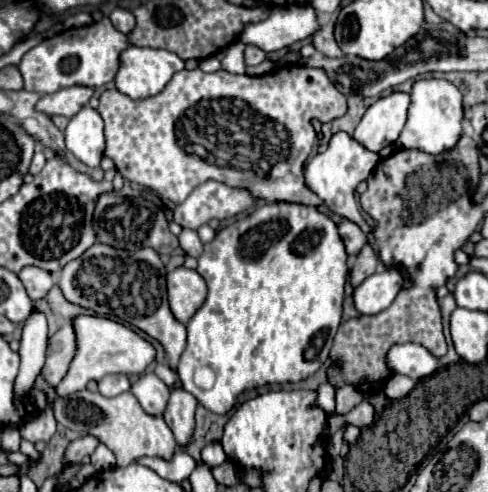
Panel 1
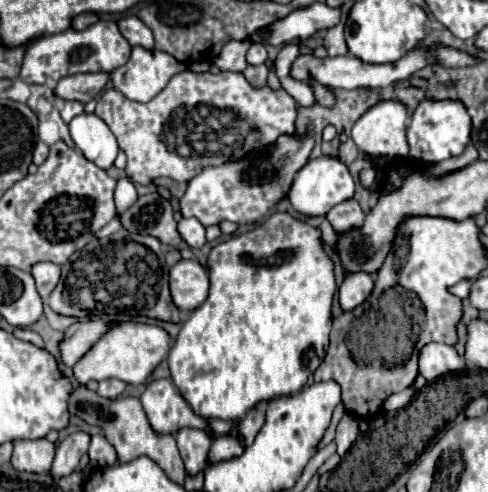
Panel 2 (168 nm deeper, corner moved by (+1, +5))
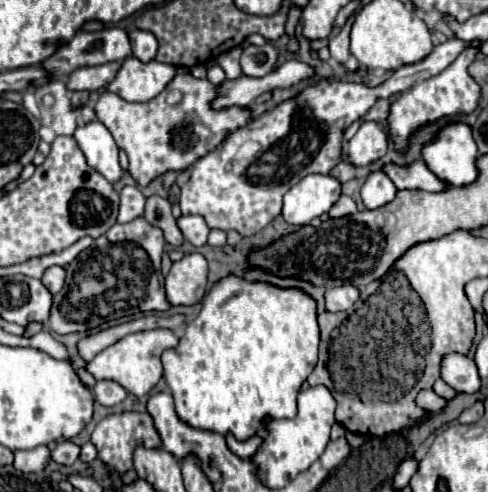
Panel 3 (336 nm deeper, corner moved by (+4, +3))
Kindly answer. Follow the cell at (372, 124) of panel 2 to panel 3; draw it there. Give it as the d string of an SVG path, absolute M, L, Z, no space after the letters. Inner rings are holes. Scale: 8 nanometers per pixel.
M362 122L360 130L348 142L346 160L352 166L368 166L370 162L382 158L388 150L388 136L376 122Z

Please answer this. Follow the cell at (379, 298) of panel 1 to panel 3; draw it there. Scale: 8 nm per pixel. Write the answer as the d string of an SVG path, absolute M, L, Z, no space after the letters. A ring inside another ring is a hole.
M344 284L338 288L330 288L324 294L324 302L326 302L326 310L328 312L340 312L340 310L348 310L354 306L354 302L358 300L360 292L356 286L352 284Z

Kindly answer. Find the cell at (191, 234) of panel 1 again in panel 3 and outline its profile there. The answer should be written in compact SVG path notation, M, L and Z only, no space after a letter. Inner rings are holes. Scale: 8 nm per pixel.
M190 214L190 216L180 216L178 218L178 226L184 234L184 238L194 244L194 246L204 246L208 240L208 224L204 222L204 218L200 218L198 214Z

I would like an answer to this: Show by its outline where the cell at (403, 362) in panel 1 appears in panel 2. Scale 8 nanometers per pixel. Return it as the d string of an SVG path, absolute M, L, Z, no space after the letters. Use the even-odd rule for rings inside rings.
M431 342L431 344L425 344L419 352L419 374L427 382L431 382L437 376L443 376L447 372L457 372L457 370L465 370L465 368L467 368L467 364L455 352L453 346Z

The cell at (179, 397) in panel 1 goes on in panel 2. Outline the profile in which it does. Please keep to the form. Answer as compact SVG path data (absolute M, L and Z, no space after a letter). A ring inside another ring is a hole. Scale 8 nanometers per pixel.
M179 428L175 432L175 440L185 462L185 470L189 474L197 474L207 468L207 452L211 446L211 438L205 430L199 428Z

